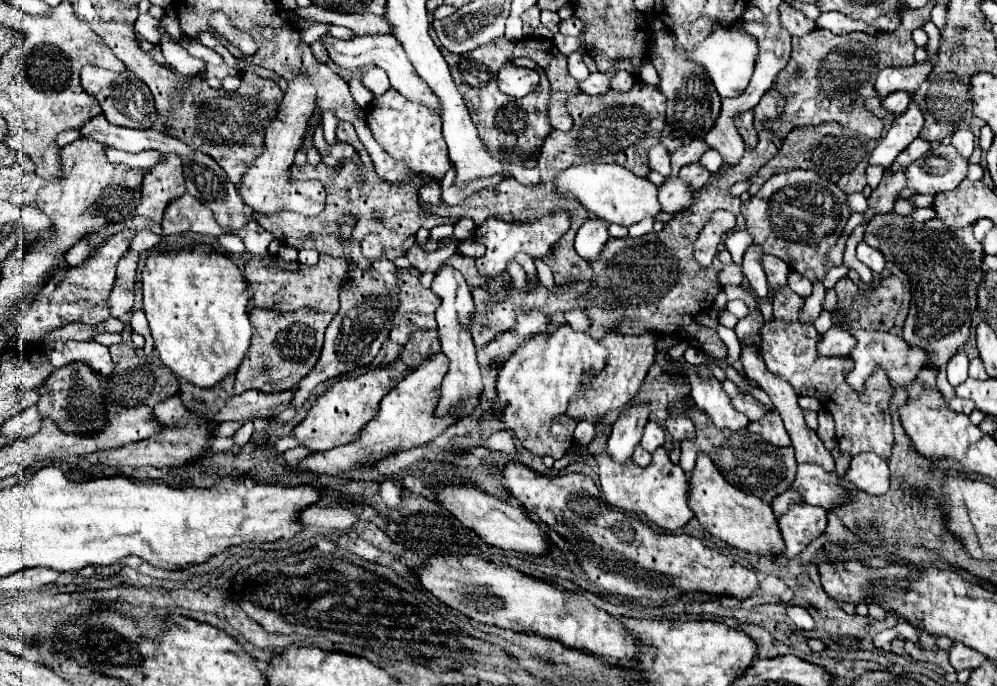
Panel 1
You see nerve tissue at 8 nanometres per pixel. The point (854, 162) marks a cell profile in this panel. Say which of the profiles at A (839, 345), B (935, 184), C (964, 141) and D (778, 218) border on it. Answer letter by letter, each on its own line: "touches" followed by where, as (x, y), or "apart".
A: apart
B: apart
C: apart
D: touches (801, 169)

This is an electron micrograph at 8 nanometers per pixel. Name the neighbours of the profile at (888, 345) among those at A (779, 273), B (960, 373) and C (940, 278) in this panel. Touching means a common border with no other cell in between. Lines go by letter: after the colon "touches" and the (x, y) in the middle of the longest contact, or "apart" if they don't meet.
A: apart
B: apart
C: touches (917, 346)

